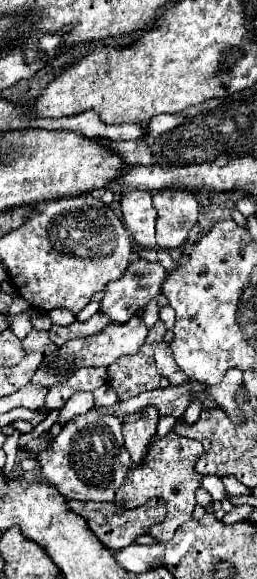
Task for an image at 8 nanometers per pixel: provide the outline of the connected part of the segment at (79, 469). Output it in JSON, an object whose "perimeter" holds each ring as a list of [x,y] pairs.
{"perimeter":[[[87,412],[77,416],[63,426],[59,436],[43,452],[37,454],[43,478],[65,498],[83,502],[113,502],[117,488],[125,482],[125,476],[131,468],[131,458],[123,444],[121,426],[123,422],[109,414],[101,416],[97,412]]]}

